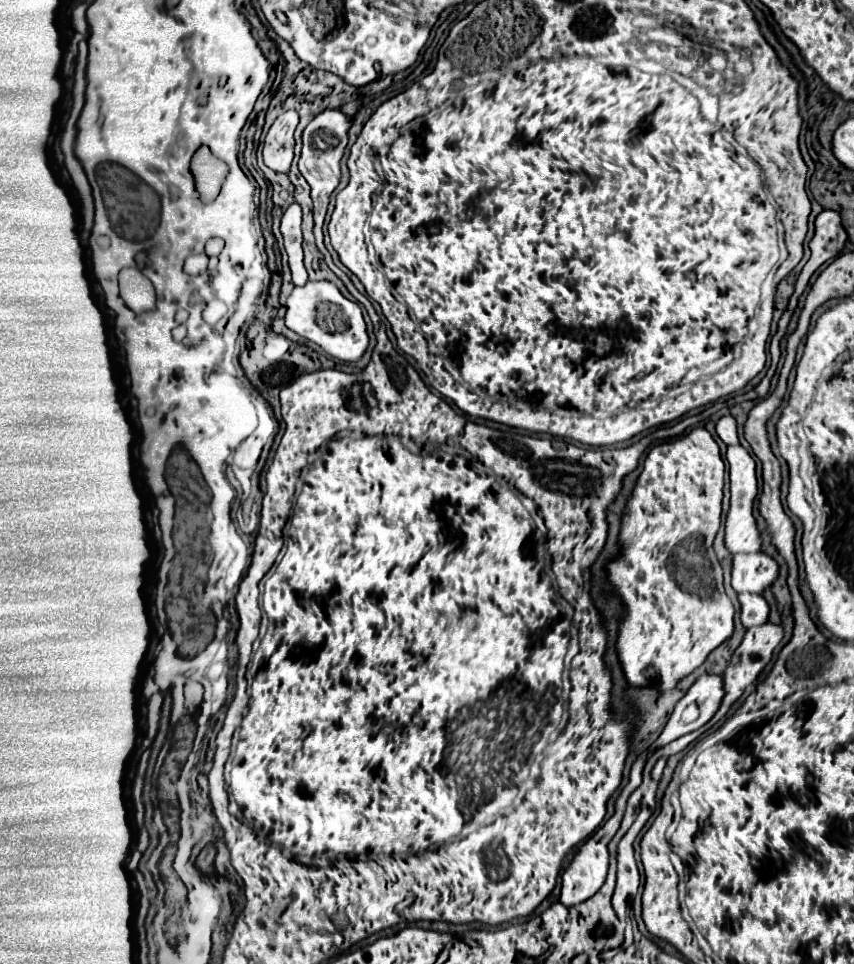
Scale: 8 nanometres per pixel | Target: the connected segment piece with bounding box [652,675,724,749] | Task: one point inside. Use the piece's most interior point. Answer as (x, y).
(697, 707)

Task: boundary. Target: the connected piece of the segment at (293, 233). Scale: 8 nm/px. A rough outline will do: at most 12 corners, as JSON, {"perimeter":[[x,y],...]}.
{"perimeter":[[292,203],[282,217],[284,247],[294,285],[306,285],[302,209]]}

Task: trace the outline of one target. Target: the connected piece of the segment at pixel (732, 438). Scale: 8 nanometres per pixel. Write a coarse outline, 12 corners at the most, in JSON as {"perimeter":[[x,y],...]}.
{"perimeter":[[732,415],[716,423],[726,445],[738,443],[738,425]]}

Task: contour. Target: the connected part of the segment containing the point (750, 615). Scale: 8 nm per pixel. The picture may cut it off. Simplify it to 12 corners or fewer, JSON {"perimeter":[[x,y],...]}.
{"perimeter":[[738,595],[744,627],[768,623],[770,605],[762,595]]}

